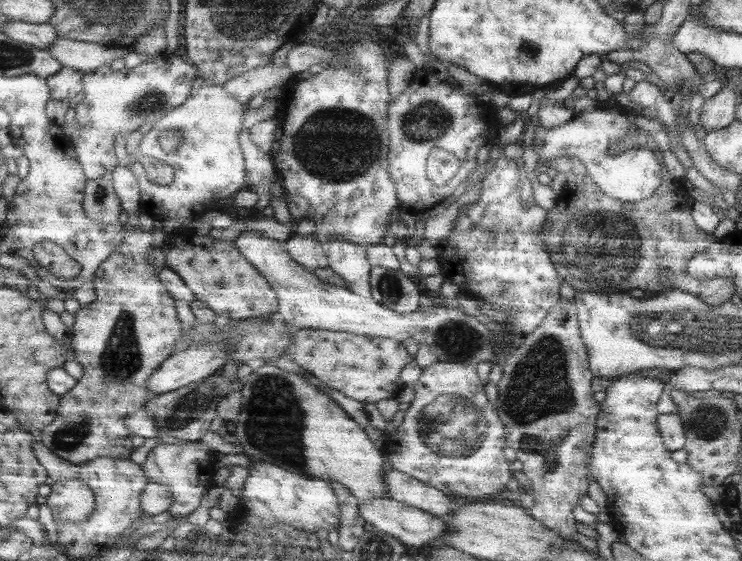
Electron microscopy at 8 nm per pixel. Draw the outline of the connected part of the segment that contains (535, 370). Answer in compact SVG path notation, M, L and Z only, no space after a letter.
M561 298L561 301L558 304L555 304L550 309L550 312L546 315L546 318L544 318L544 320L541 322L541 325L538 328L536 328L536 330L532 331L532 334L527 334L525 336L518 337L517 340L520 340L520 338L524 338L524 340L522 340L522 342L517 342L516 346L514 347L516 348L516 350L512 350L512 352L510 352L510 354L508 354L508 356L506 356L506 358L502 361L504 368L506 368L506 370L503 370L503 377L497 382L499 395L497 396L497 403L495 404L495 406L497 407L500 420L502 420L502 423L504 423L504 427L506 427L507 446L516 450L516 459L522 463L521 472L526 474L526 478L528 478L528 482L530 482L530 484L528 484L528 488L524 488L523 486L521 486L522 497L526 499L527 501L527 507L526 507L527 513L530 516L532 516L532 518L535 518L537 521L540 521L544 526L547 526L549 529L552 529L554 532L560 533L567 540L567 542L576 541L576 534L578 532L576 531L576 520L573 515L573 510L580 505L580 499L584 499L584 497L587 496L589 480L586 478L586 474L587 474L586 460L587 460L587 453L588 451L591 450L591 446L593 442L595 441L596 420L597 420L598 412L599 412L599 402L597 402L594 399L593 397L594 392L592 391L592 388L590 387L591 385L590 382L592 382L592 378L594 378L595 376L590 372L590 369L589 369L589 362L588 362L588 355L586 352L586 347L584 346L584 343L582 342L582 337L580 336L576 307L573 305L573 303L570 303L564 300L563 298Z

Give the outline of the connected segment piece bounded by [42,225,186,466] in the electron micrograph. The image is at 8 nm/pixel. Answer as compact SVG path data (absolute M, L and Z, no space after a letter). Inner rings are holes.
M126 225L126 231L124 242L110 255L96 275L94 283L97 300L82 306L75 313L77 317L71 329L70 347L73 358L84 366L85 373L78 379L78 384L63 396L63 402L58 407L58 418L43 431L42 442L76 466L86 466L88 462L100 458L130 459L136 449L132 444L136 435L128 430L126 419L146 408L153 394L149 389L149 380L183 347L186 339L177 300L163 283L162 269L154 266L148 257L157 248L154 234L152 231L146 232L141 225L135 225L134 228Z

